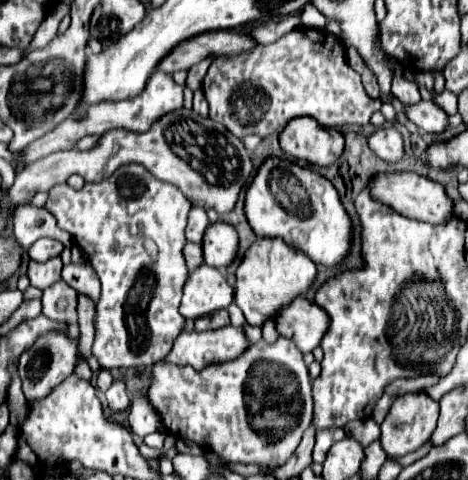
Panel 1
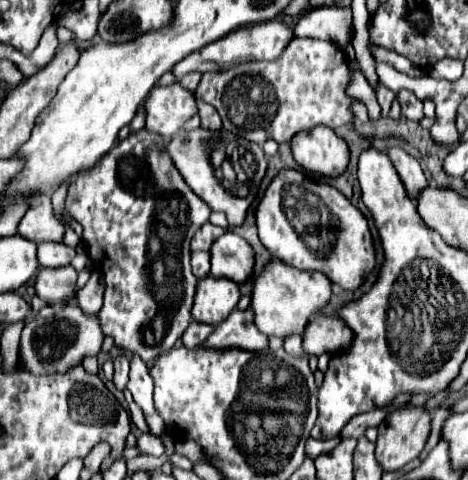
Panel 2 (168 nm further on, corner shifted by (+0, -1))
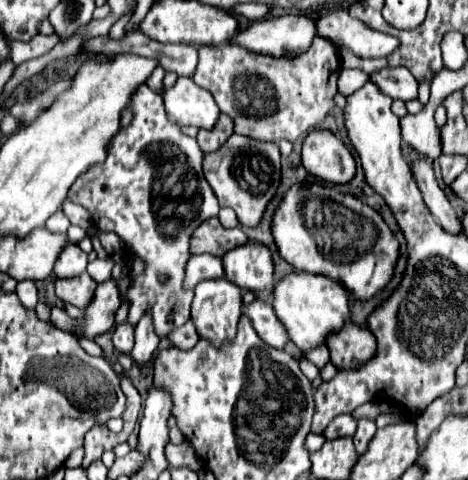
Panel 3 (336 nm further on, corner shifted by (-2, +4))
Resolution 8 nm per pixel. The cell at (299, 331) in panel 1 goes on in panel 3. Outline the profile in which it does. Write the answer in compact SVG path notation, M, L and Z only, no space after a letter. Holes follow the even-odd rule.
M348 323L328 341L328 349L338 369L358 369L376 355L376 337L368 327Z

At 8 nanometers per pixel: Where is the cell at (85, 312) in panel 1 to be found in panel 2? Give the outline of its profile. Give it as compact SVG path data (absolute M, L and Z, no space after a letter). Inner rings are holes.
M94 270L86 286L78 292L78 304L86 316L96 316L102 308L102 278L98 278L98 272Z

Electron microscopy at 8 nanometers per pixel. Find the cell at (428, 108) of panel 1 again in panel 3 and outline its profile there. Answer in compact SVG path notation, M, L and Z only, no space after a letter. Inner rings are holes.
M384 67L370 73L370 81L392 99L416 99L418 97L418 81L406 67Z

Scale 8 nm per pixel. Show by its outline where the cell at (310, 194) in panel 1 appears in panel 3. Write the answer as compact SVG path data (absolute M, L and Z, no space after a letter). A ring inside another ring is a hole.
M308 185L300 195L300 189L292 187L282 197L272 221L272 233L280 255L298 271L324 275L334 281L340 281L344 287L348 287L350 295L356 301L372 299L394 277L394 269L400 257L400 243L378 211L374 211L370 205L366 205L366 215L362 211L364 211L364 203L360 199L338 193L336 189L322 187L322 185Z

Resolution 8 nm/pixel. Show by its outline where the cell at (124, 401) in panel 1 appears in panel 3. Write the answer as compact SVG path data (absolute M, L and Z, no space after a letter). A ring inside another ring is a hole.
M128 321L118 323L118 325L114 327L112 343L114 343L114 347L116 347L120 353L130 353L130 351L132 351L132 345L134 345L134 327L132 327Z

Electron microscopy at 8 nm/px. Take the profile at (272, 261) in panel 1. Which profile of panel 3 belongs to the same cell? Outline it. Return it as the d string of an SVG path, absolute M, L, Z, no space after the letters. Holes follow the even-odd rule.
M294 271L294 273L286 275L282 281L278 281L274 295L272 295L272 305L274 305L276 317L288 329L292 343L302 353L308 353L308 351L316 349L318 345L326 345L326 339L330 335L338 333L350 321L348 303L350 301L348 301L346 289L340 283L336 283L328 277L300 273L300 271Z

